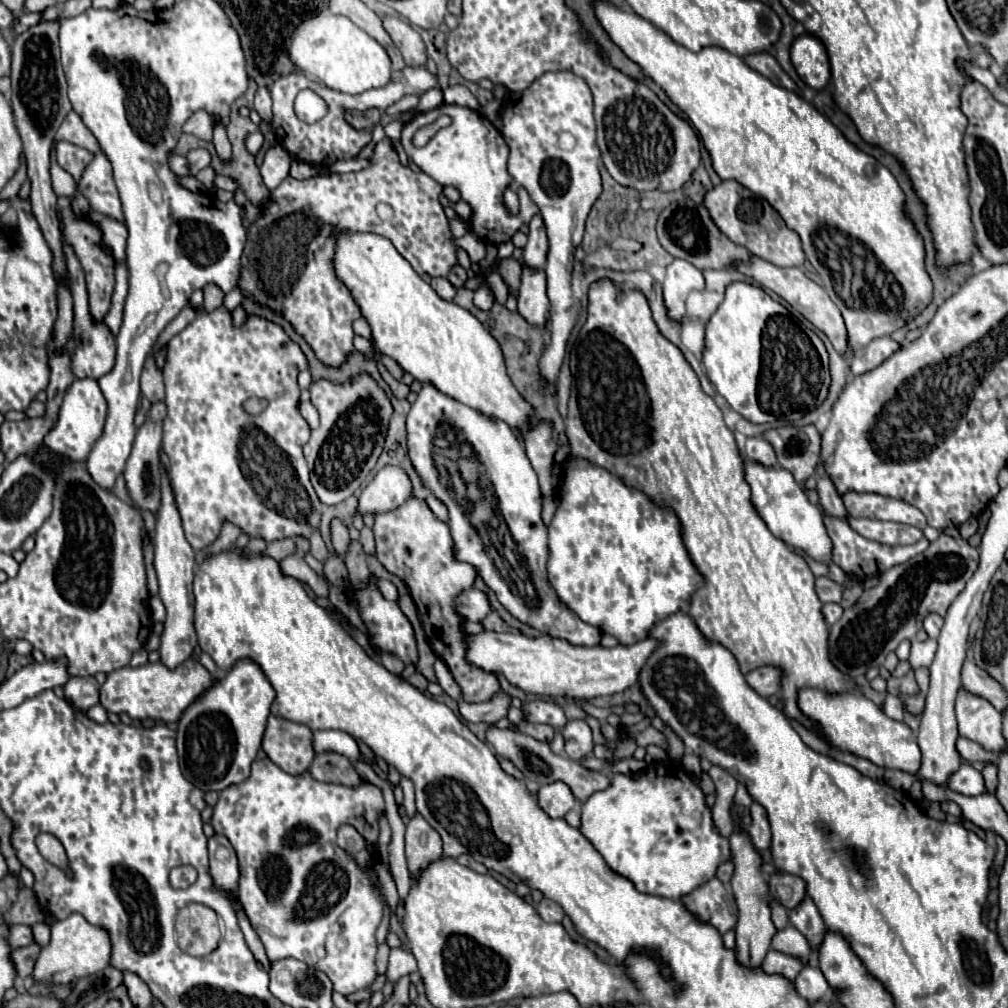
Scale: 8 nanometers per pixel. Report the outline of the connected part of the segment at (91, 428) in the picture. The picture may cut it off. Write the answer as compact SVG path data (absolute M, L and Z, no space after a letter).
M75 379L63 395L63 405L59 411L59 421L55 429L45 437L45 447L55 451L57 455L69 457L73 461L85 461L93 443L101 437L103 425L107 417L105 397L101 395L101 389L97 387L95 379Z

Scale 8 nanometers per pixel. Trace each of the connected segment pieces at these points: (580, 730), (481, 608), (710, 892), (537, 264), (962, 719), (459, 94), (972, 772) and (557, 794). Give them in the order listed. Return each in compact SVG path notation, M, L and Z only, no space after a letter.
M581 719L567 721L567 725L563 727L563 737L565 737L565 753L571 759L581 759L593 751L591 729Z
M467 589L457 597L457 611L467 621L481 623L493 611L493 607L489 603L487 593L483 593L479 589Z
M717 877L697 887L683 899L683 903L701 921L715 925L721 933L727 933L737 923L737 905L733 903L733 895Z
M535 215L529 223L529 233L527 233L527 245L523 247L523 255L521 255L521 265L523 267L531 267L531 269L543 269L545 267L545 259L547 259L547 233L545 233L545 225L541 215Z
M959 689L955 715L959 723L959 735L979 743L985 751L999 751L1005 745L1001 735L1001 711L997 711L989 701Z
M453 85L453 87L447 87L443 91L445 95L445 101L447 103L453 103L453 105L461 105L461 107L469 107L469 109L479 109L479 103L475 99L475 95L463 87L463 85Z
M963 763L957 773L951 775L949 779L949 789L963 793L963 795L981 795L985 793L985 783L981 771L977 771L973 765Z
M557 781L539 787L539 805L549 817L557 819L565 817L565 813L577 805L577 799L573 797L571 789L565 783Z

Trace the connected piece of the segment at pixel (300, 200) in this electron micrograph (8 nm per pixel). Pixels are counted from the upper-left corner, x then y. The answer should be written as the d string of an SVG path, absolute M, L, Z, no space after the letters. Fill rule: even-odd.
M383 139L375 147L375 155L371 157L371 163L373 165L363 171L347 173L347 175L339 175L339 173L331 177L315 175L305 181L293 177L283 179L283 183L275 191L271 191L269 207L261 213L259 221L251 225L245 253L241 257L239 287L247 295L253 295L255 301L259 301L261 305L267 305L277 313L281 313L295 327L295 331L307 339L307 343L313 347L317 357L331 367L339 367L353 351L355 333L351 329L351 323L353 319L361 317L361 311L353 301L349 289L335 277L335 271L331 267L337 231L349 229L349 231L365 231L365 233L377 233L387 237L419 275L429 273L431 277L447 277L449 269L457 263L455 245L451 243L449 223L439 203L439 195L443 187L429 175L415 173L409 167L401 165L393 145L387 139ZM379 203L391 207L393 211L391 219L381 219L377 215Z

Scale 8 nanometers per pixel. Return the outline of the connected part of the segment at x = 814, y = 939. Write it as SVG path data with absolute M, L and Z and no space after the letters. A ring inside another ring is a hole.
M805 897L795 909L789 911L789 919L791 919L791 925L797 931L801 931L801 935L805 935L805 939L809 939L811 951L817 953L817 947L821 945L821 939L825 937L827 927L823 923L813 899Z

